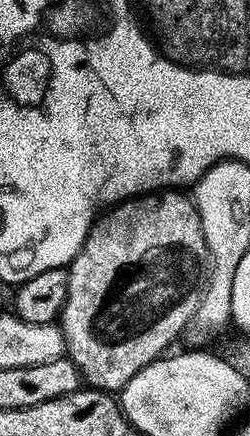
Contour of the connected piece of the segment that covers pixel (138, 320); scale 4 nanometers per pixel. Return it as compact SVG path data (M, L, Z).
M156 191L144 193L138 197L128 197L126 201L120 201L118 205L108 208L92 225L81 251L74 257L67 269L67 298L63 304L61 314L63 337L67 340L66 356L70 357L71 362L77 366L82 380L90 388L104 391L120 391L124 389L133 375L137 375L142 368L163 357L171 349L169 348L170 345L178 339L179 332L186 325L190 326L194 322L195 312L201 303L205 288L205 258L208 256L207 234L201 227L201 219L194 200L188 194L186 197L183 193L186 192Z

